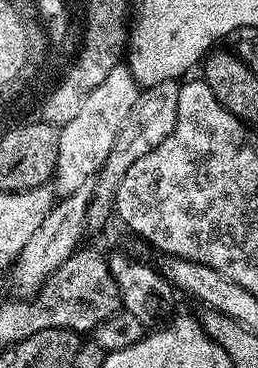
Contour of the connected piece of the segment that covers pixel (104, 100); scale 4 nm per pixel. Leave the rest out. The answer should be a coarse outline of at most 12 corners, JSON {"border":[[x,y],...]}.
{"border":[[121,63],[59,126],[57,198],[106,163],[141,86]]}

